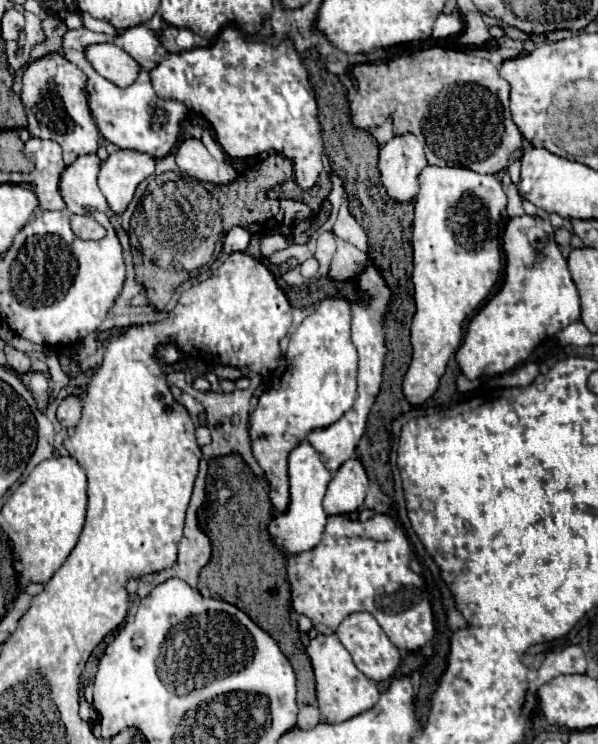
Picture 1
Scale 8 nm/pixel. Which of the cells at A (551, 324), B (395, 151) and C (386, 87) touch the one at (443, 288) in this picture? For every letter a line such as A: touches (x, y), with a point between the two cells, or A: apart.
A: touches (471, 317)
B: touches (418, 181)
C: touches (462, 167)

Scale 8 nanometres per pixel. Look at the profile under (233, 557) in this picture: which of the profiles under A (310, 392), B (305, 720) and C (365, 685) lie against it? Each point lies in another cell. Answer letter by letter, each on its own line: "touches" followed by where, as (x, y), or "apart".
A: touches (269, 494)
B: touches (308, 704)
C: touches (313, 672)

